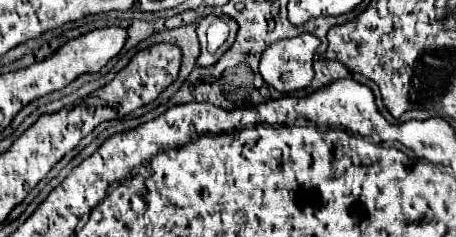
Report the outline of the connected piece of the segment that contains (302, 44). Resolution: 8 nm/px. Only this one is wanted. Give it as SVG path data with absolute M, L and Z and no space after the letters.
M299 34L267 46L259 64L263 80L279 92L295 92L309 86L317 46L319 38L313 34Z

